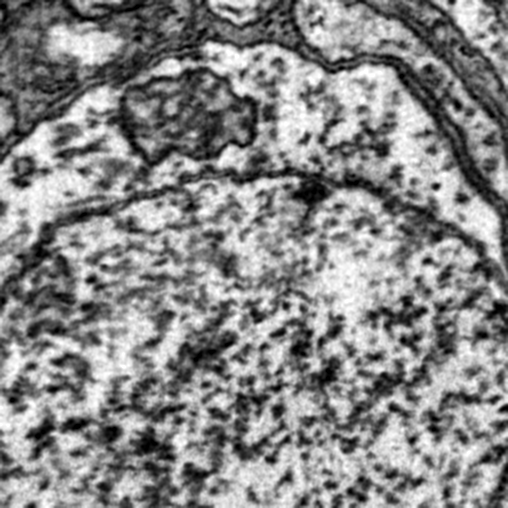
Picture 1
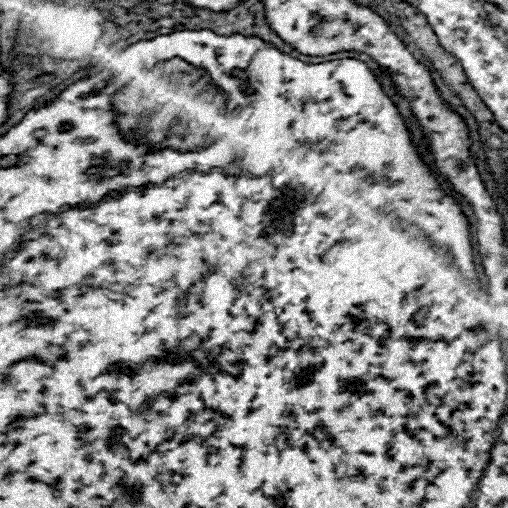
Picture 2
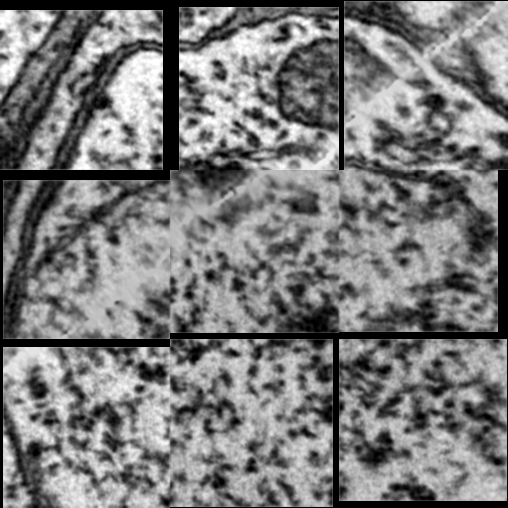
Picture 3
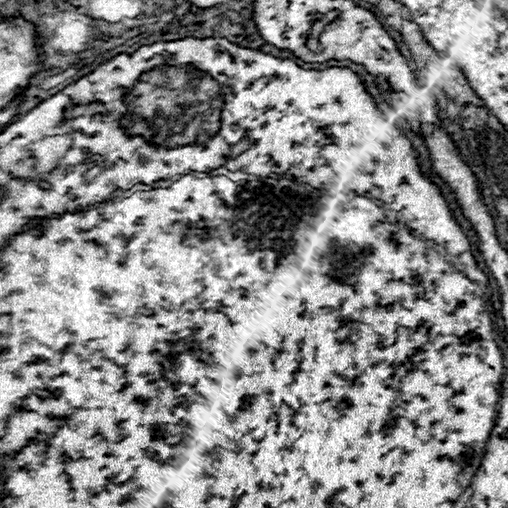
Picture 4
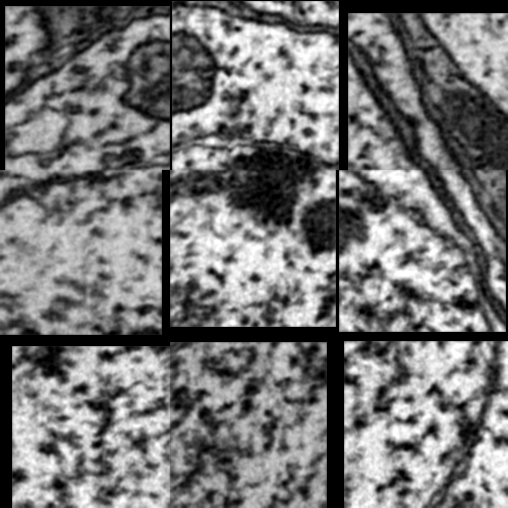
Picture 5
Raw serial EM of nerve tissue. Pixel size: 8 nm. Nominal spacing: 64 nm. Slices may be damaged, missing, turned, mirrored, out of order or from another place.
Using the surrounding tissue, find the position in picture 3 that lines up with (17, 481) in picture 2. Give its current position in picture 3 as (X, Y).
(484, 447)

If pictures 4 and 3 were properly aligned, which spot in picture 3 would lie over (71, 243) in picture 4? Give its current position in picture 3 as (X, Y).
(408, 210)

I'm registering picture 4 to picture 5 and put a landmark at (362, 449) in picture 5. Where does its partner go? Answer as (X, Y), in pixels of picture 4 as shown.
(363, 474)

